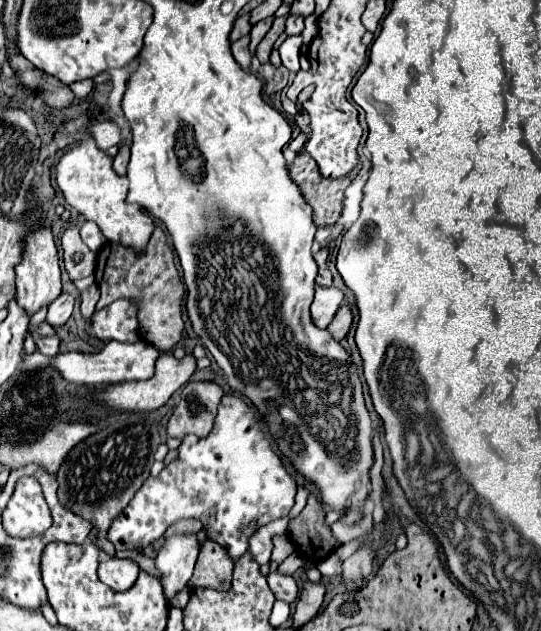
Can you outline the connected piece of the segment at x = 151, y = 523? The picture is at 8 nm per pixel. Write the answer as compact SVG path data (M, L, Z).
M225 394L209 436L183 438L183 444L179 448L179 460L167 464L159 476L151 476L147 484L141 486L129 506L111 522L111 528L107 530L107 540L119 552L133 550L137 546L147 548L157 538L161 538L173 522L181 518L199 518L205 524L207 536L217 544L223 544L229 556L237 560L249 550L249 538L257 532L257 528L289 514L291 506L295 504L295 492L297 484L293 476L285 470L279 454L271 448L271 442L261 432L261 426L251 406L237 394Z

